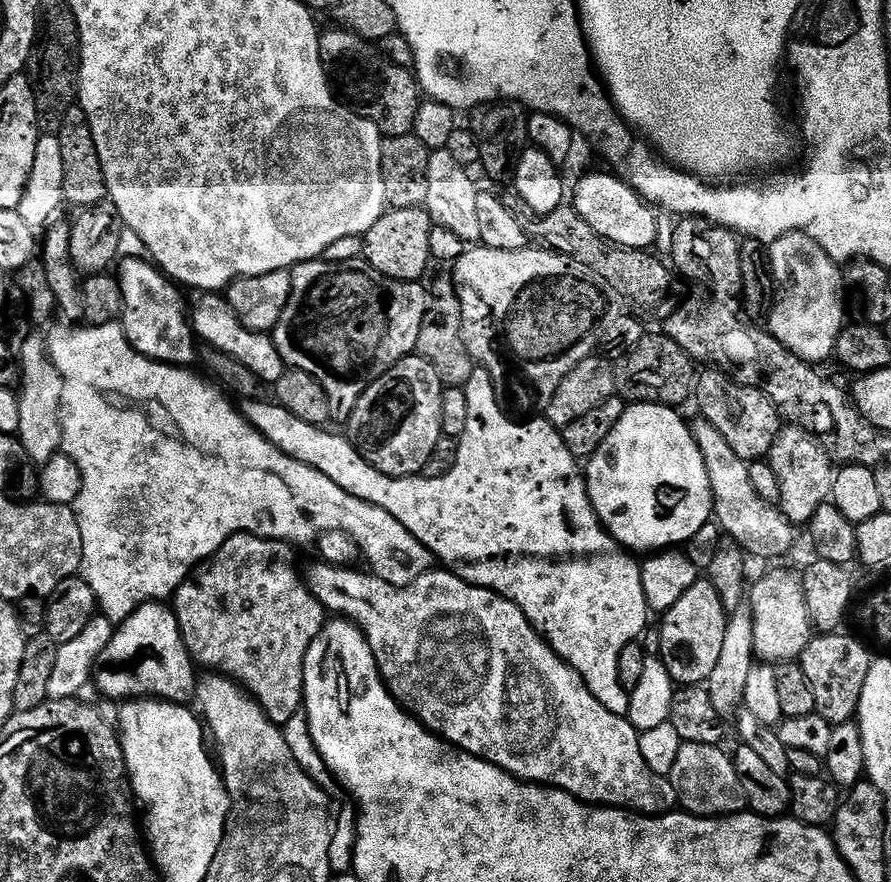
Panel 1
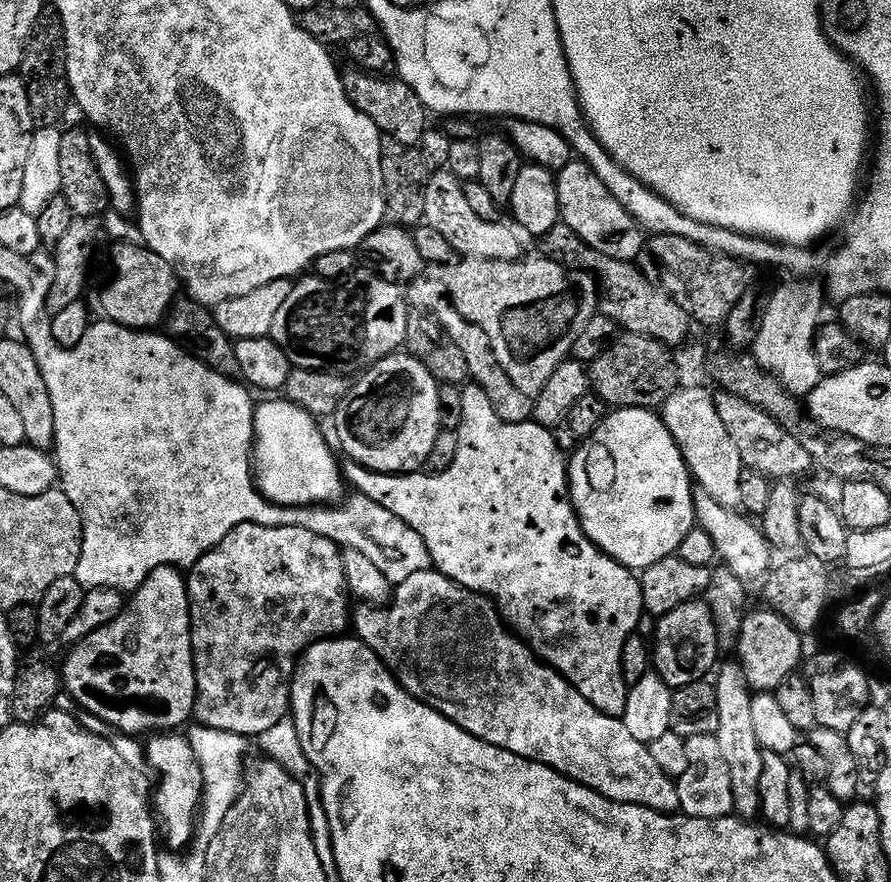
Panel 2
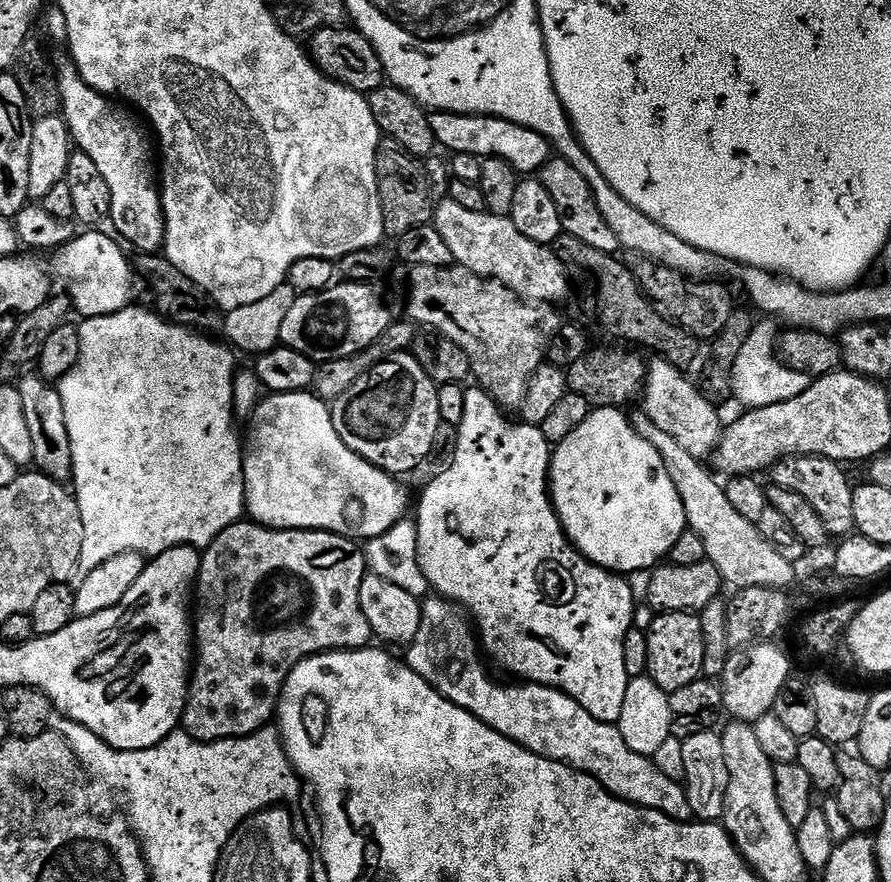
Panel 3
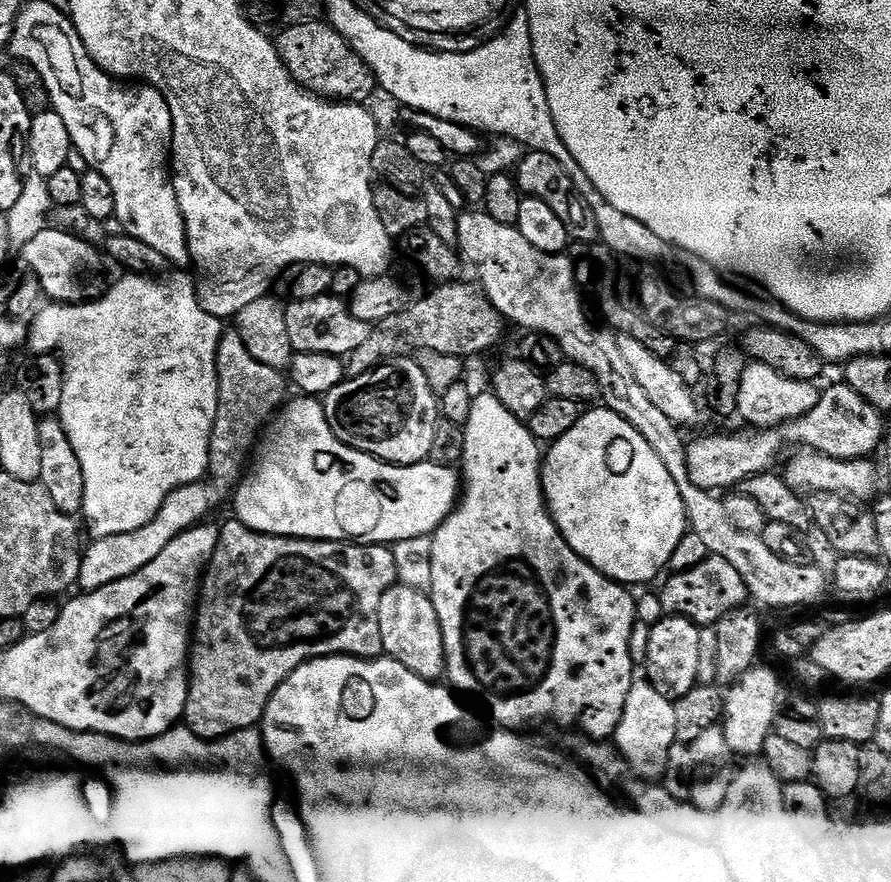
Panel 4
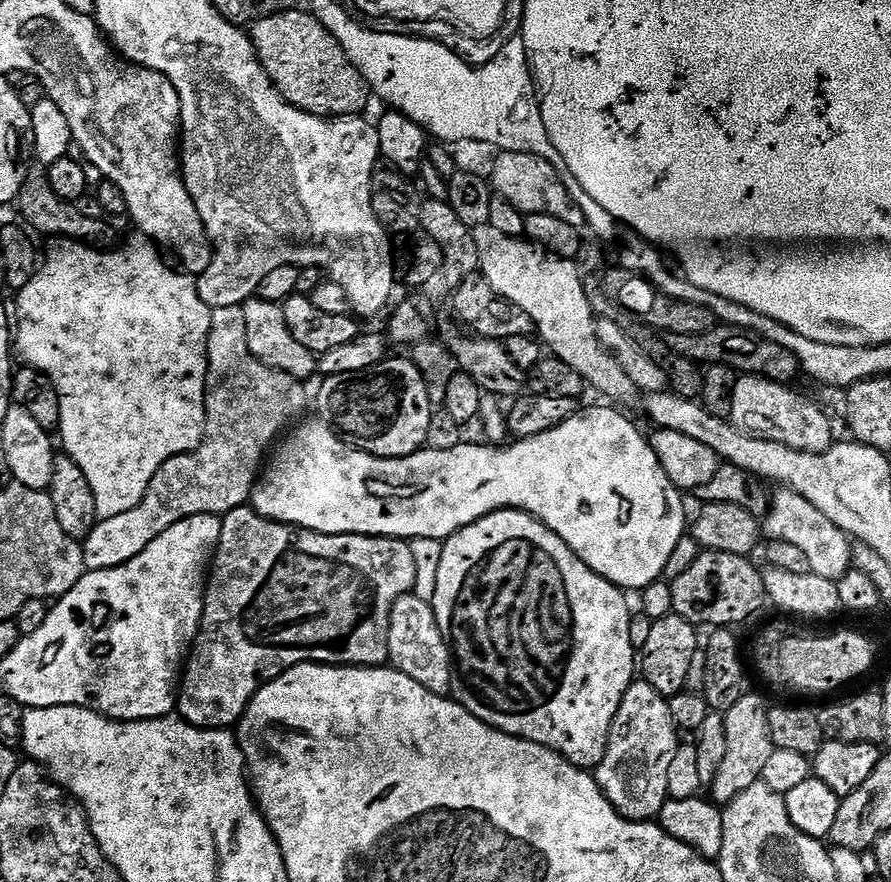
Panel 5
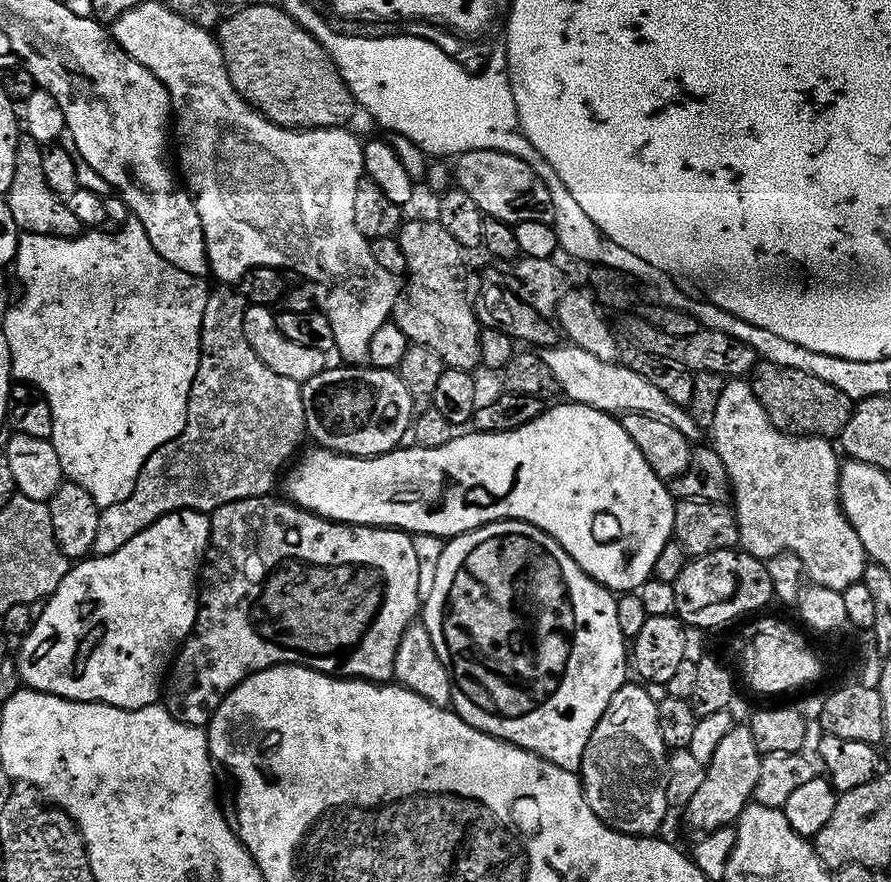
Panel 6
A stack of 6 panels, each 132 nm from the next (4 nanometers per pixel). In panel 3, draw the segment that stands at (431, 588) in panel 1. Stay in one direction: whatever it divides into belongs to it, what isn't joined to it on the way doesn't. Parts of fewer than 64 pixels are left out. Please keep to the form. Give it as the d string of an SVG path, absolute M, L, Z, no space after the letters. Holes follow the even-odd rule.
M439 594L429 595L423 601L423 606L422 626L418 626L418 634L412 639L411 644L407 645L406 663L409 668L414 670L414 674L418 674L429 686L438 690L438 694L442 694L442 698L446 698L450 702L454 702L454 706L474 714L474 718L478 718L486 726L498 730L498 734L510 738L514 743L521 744L526 750L547 760L569 764L577 772L585 772L587 776L594 777L610 795L625 800L628 804L637 804L640 808L658 810L671 820L688 822L693 819L690 798L683 783L666 778L666 774L662 774L662 770L658 770L658 766L652 759L630 750L630 746L626 746L626 738L622 738L617 725L607 724L594 718L574 697L568 696L565 692L559 692L557 688L548 688L545 684L527 682L499 684L488 673L489 665L485 663L478 651L478 636L465 609L454 603L453 600L445 600Z

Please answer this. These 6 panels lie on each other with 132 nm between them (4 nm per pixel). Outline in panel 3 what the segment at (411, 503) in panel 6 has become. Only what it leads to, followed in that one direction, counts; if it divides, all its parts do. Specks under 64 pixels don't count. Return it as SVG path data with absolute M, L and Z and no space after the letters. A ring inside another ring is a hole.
M311 391L278 392L265 395L260 403L256 405L256 411L250 417L250 423L252 423L252 429L249 430L248 436L246 432L246 443L242 448L242 459L244 461L244 503L247 515L255 523L263 524L265 528L298 528L318 532L333 532L339 536L346 536L350 540L367 542L374 539L375 536L386 534L386 530L390 530L395 524L405 519L407 512L404 511L408 508L408 492L396 481L399 479L391 472L383 472L382 469L376 468L370 462L366 462L366 458L362 458L354 450L350 450L350 446L346 446L346 442L342 442L338 430L334 430L331 407ZM619 408L593 410L586 422L570 434L570 438L555 445L550 477L554 485L556 513L568 539L585 558L617 574L657 567L688 528L682 498L676 489L665 453L660 453L624 414Z

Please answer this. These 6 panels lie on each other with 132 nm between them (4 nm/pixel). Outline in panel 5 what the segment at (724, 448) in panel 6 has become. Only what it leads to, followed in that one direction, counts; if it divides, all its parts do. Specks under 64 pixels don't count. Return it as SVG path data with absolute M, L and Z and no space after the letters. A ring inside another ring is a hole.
M744 374L737 379L732 395L733 428L741 430L760 430L756 428L780 428L778 439L787 448L799 448L806 453L824 452L834 443L832 424L828 416L812 400L799 396L786 384L776 384L772 380L763 380L760 376ZM791 490L777 492L780 493L771 497L768 515L762 520L763 535L769 541L781 540L798 546L798 550L806 554L808 568L815 576L835 581L842 579L852 568L854 544L847 531L834 526L834 522L830 522L830 518L826 518L822 510L810 506L810 502L806 502L806 498L802 498L798 493Z

